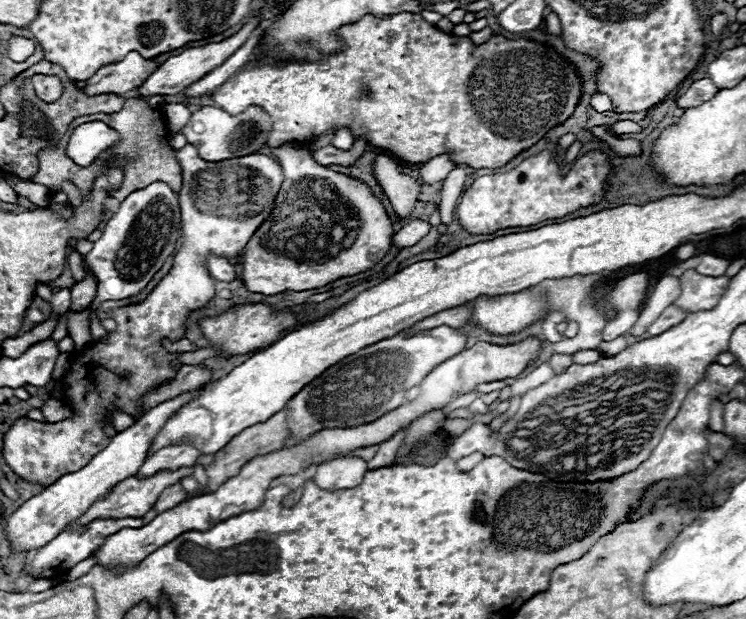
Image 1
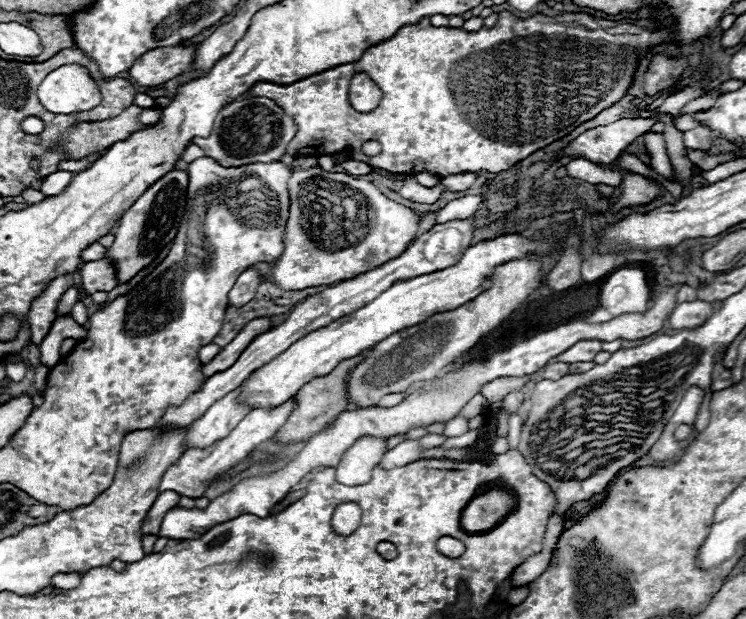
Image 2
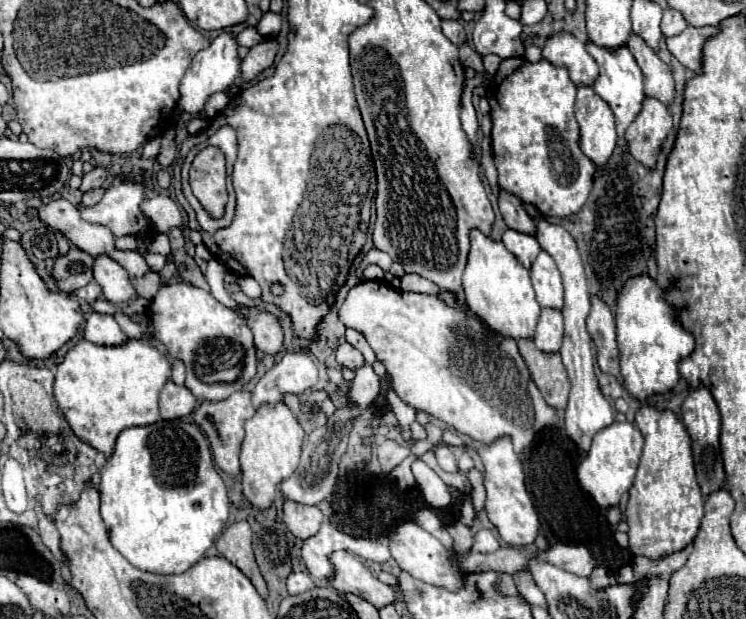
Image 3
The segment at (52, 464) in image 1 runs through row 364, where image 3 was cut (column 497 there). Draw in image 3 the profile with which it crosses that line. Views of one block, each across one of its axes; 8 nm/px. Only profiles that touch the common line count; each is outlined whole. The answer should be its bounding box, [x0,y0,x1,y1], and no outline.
[488,56,596,216]

